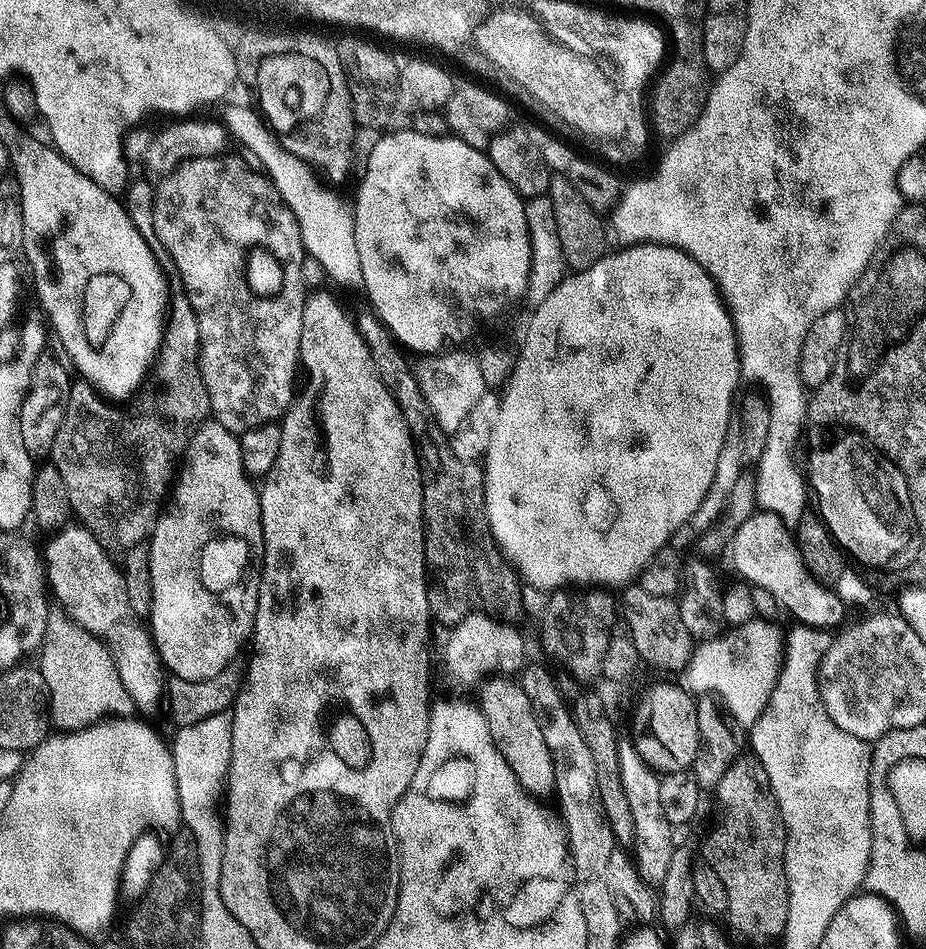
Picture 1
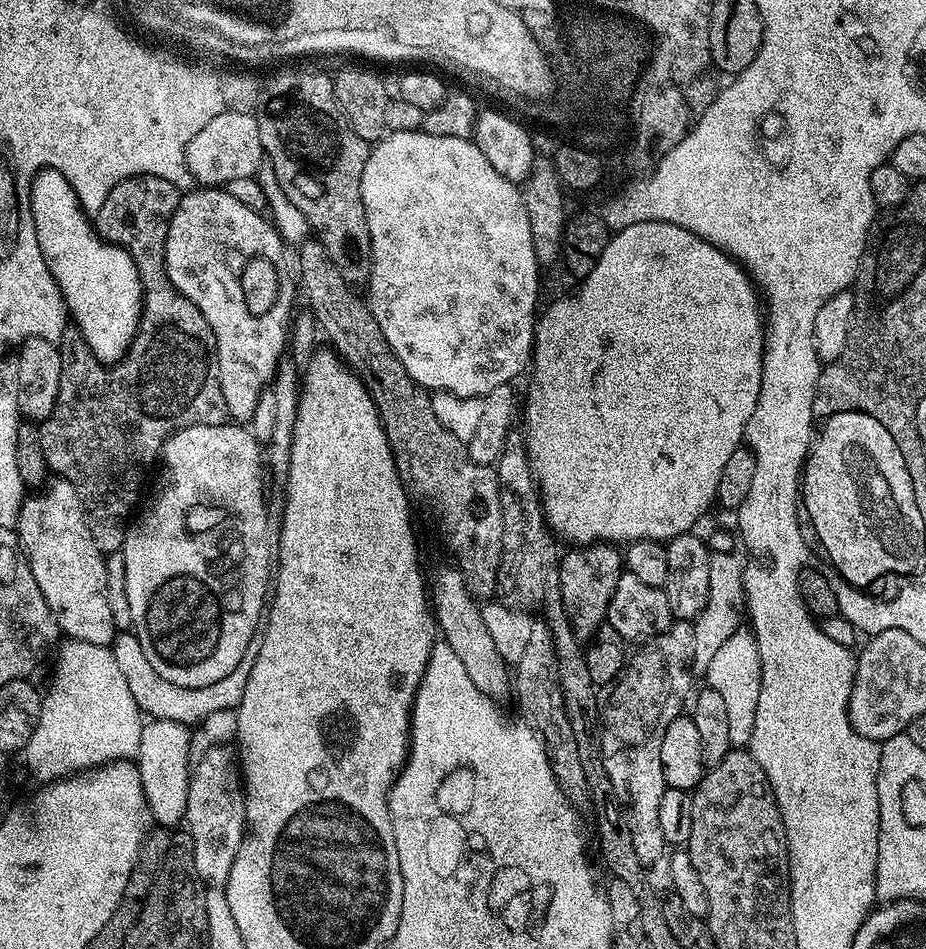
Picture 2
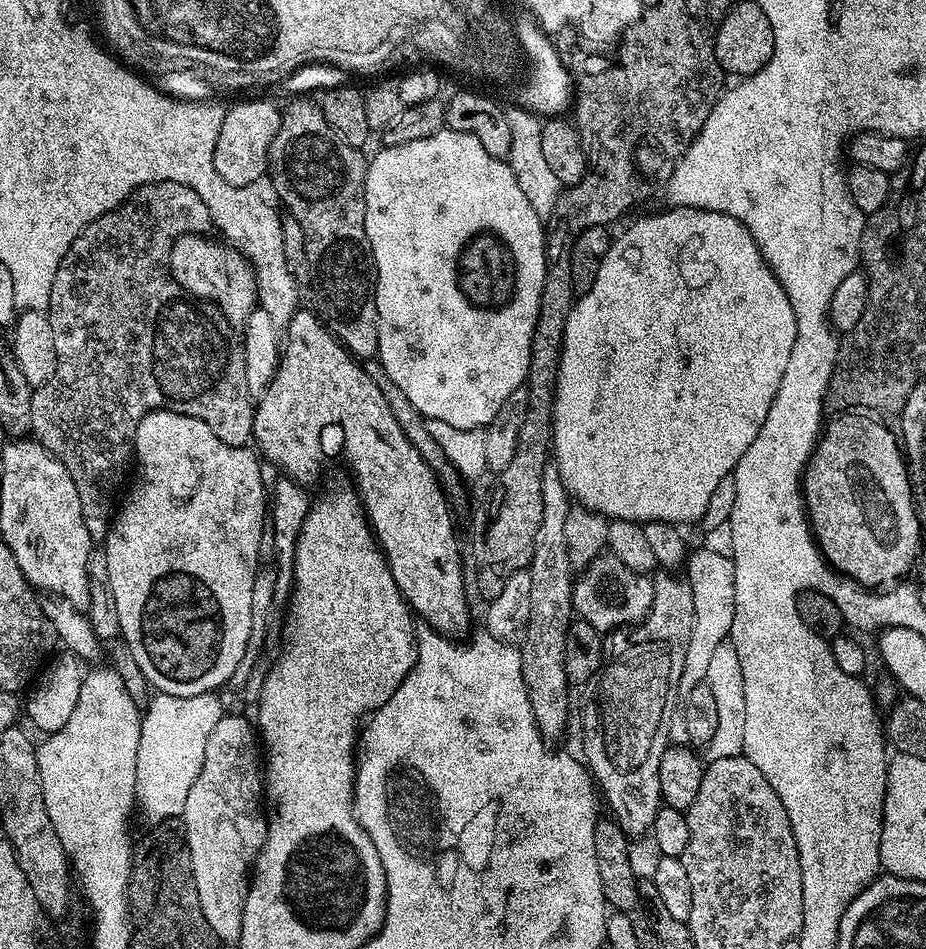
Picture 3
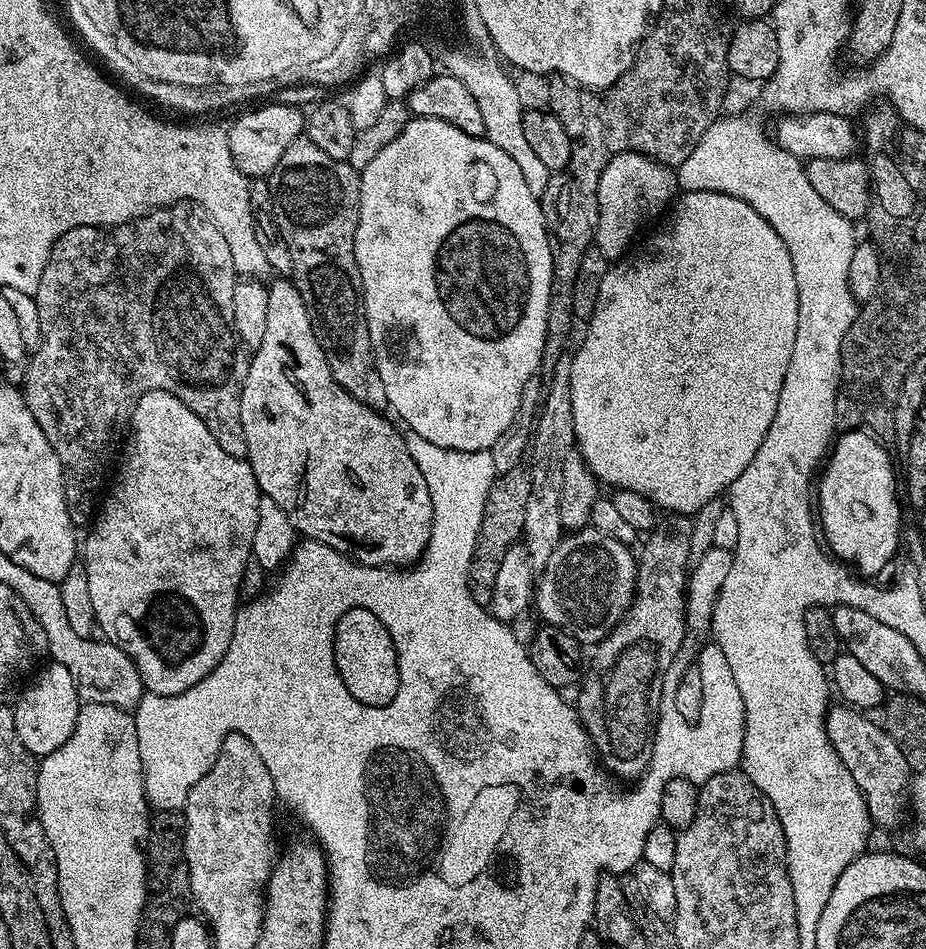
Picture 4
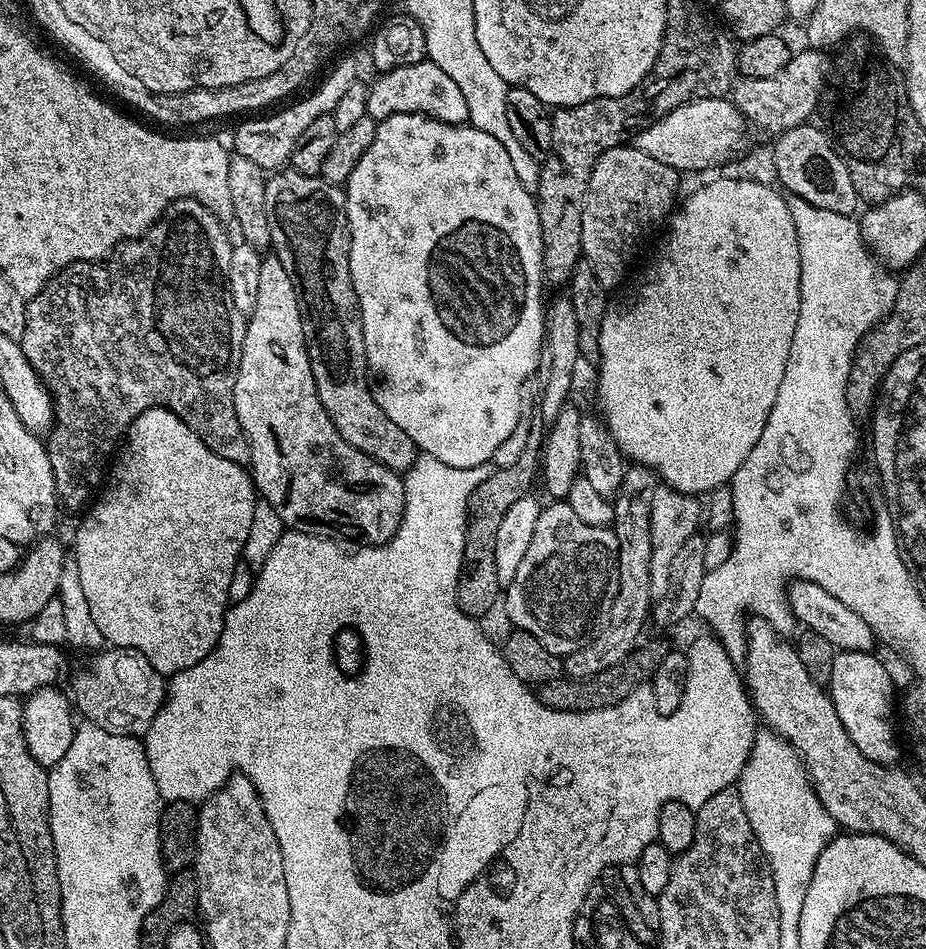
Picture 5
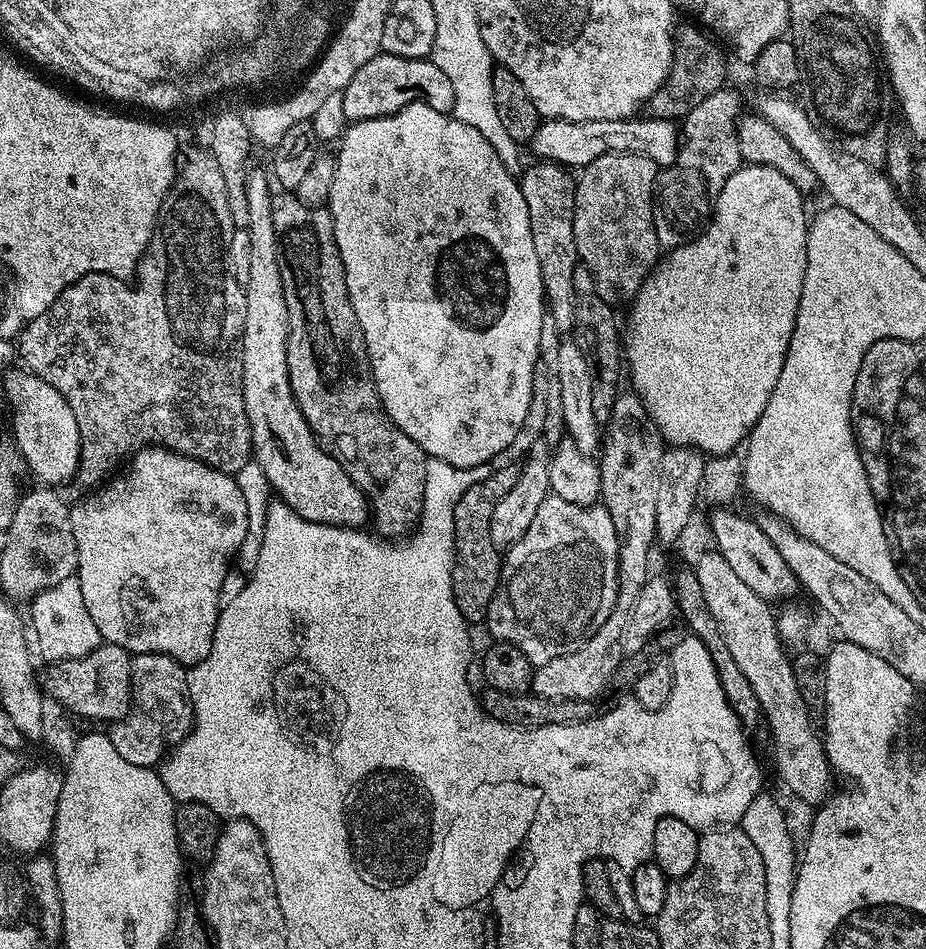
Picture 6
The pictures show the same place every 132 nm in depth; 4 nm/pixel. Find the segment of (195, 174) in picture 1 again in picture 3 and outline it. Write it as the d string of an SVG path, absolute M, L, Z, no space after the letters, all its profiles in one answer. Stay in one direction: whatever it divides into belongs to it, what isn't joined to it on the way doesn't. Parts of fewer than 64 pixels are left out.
M208 234L180 236L170 250L168 268L187 295L209 304L216 304L234 326L242 326L247 316L258 307L256 273L248 259L223 239L211 240Z

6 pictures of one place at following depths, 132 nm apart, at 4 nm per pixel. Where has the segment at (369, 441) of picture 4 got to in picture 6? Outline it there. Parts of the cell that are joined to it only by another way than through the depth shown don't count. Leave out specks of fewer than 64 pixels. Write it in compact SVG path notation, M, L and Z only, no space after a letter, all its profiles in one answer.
M253 167L246 178L246 207L248 207L247 231L250 236L251 269L250 278L244 285L246 318L244 331L240 334L240 357L242 358L242 394L246 402L246 418L252 431L252 455L255 467L266 474L269 489L283 504L290 506L294 514L310 522L329 524L335 528L363 529L370 520L368 497L364 491L346 474L346 470L331 452L318 443L310 430L298 402L290 390L288 367L286 366L286 338L288 337L288 315L286 314L286 294L282 294L282 270L278 266L278 238L274 234L272 202L273 185L260 168Z

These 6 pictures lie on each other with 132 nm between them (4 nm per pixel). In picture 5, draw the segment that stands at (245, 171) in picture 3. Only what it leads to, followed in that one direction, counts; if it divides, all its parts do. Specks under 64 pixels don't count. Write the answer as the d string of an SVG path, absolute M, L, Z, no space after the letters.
M341 55L331 65L332 73L305 100L300 100L297 104L292 104L289 108L274 113L273 116L260 116L257 120L242 121L236 128L235 155L250 158L250 162L258 162L258 166L262 166L265 170L283 169L291 161L294 142L298 142L298 138L302 138L306 126L310 126L310 122L314 122L314 118L322 118L331 114L338 106L342 94L346 94L346 90L350 90L350 86L358 83L359 76L356 75L360 72L360 64L354 57L348 55Z

